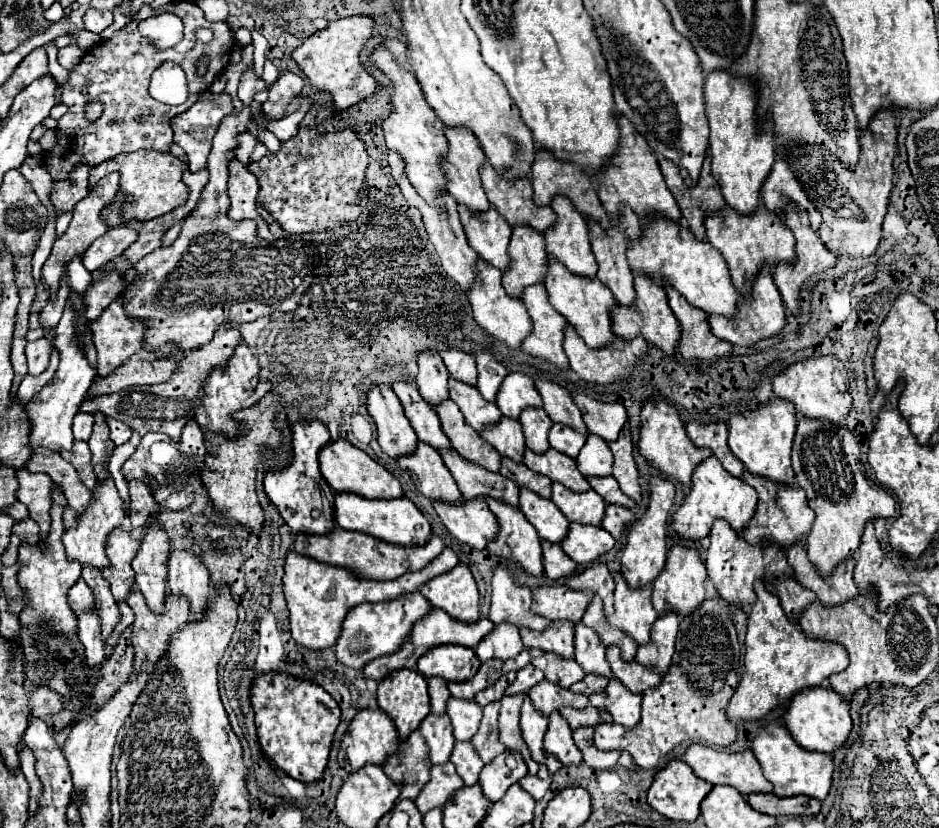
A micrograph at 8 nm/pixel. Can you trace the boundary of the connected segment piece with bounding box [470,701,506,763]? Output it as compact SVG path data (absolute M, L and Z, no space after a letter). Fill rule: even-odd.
M500 701L486 705L480 727L470 741L484 763L490 763L496 755L506 751L506 747L498 741L498 713L500 713Z

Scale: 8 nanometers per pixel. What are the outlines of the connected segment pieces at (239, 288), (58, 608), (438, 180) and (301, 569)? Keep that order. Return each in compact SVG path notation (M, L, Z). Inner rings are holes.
M254 67L244 71L238 87L238 99L244 103L242 111L230 113L230 117L220 125L218 133L214 135L214 145L208 157L208 171L210 181L202 189L200 201L196 209L186 217L186 221L180 227L178 239L170 247L160 247L152 251L150 255L142 257L136 263L138 279L130 285L130 291L124 295L124 309L128 317L140 319L146 325L144 333L144 349L154 353L156 357L172 357L176 351L194 351L208 343L214 335L214 331L220 325L238 327L242 323L254 321L262 315L270 315L272 311L294 311L298 307L298 301L306 293L306 289L312 283L314 277L314 251L306 249L306 241L290 241L280 237L276 243L266 243L260 237L256 237L256 223L254 221L230 221L224 215L224 207L228 205L228 193L226 193L226 181L228 181L228 153L236 151L238 135L248 131L248 123L252 119L252 101L254 93L264 91L266 85L262 79L256 77ZM256 289L276 289L280 295L276 297L256 297Z
M54 483L52 487L52 509L50 509L50 517L52 517L52 527L50 533L44 541L44 545L28 545L26 541L22 541L22 547L18 551L18 561L22 563L22 569L18 573L18 583L20 587L28 593L30 605L20 613L20 623L22 625L30 625L30 627L38 627L40 619L50 625L56 631L62 631L72 645L76 645L76 657L72 659L72 663L68 665L68 683L76 683L76 685L86 685L84 683L84 671L80 669L80 661L84 657L82 653L82 643L78 641L78 633L76 633L76 615L70 609L68 601L66 601L66 591L76 583L76 579L80 577L82 565L78 565L78 561L66 561L66 551L62 545L62 533L64 533L64 523L62 523L62 513L66 507L66 497L62 497L62 489L58 489L58 485Z
M378 43L376 49L372 49L368 63L372 67L380 69L392 81L392 85L394 85L394 93L390 97L394 107L392 107L392 113L382 121L382 131L384 131L384 137L386 137L386 145L388 145L388 149L398 151L404 157L406 175L408 175L410 183L414 185L414 189L418 193L422 193L422 197L430 205L434 205L434 201L446 191L446 183L448 183L444 173L440 171L440 157L448 149L448 141L444 137L444 127L438 121L436 113L426 103L414 73L402 69L396 63L396 57L386 47L386 43Z
M444 547L444 551L430 565L426 565L426 569L420 569L418 573L406 573L398 577L398 581L358 581L358 577L354 577L350 569L322 565L320 561L290 551L284 559L284 577L282 577L282 589L290 611L290 633L296 643L308 649L332 647L340 635L340 627L346 613L358 603L366 603L366 601L378 603L418 591L426 581L450 571L456 565L458 565L456 553L450 547Z

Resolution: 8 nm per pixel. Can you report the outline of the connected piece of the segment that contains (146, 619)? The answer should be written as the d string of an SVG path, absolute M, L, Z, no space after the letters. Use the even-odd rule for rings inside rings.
M134 587L132 593L126 597L126 603L132 607L134 611L134 623L132 623L132 647L134 647L134 669L140 669L142 665L154 665L162 653L166 653L168 649L168 641L170 641L170 635L178 629L184 627L184 623L188 621L188 615L190 615L190 609L188 609L188 601L186 597L182 595L172 595L168 593L166 595L166 609L156 615L156 613L150 613L142 593L138 593L138 589Z

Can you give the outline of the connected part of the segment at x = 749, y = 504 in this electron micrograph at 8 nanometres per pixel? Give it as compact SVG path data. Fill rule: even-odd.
M712 455L706 461L702 461L698 469L692 473L692 489L684 497L678 511L672 515L672 527L686 539L702 539L708 535L716 519L726 519L732 525L732 529L740 533L742 527L752 519L756 503L758 503L756 491L742 479L726 473L720 461Z

